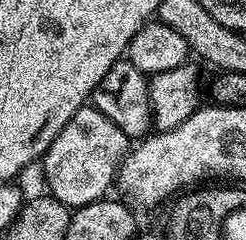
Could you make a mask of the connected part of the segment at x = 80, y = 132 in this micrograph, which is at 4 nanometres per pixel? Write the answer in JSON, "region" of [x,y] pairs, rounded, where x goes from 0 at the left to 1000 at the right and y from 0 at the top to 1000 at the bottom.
{"region":[[[382,446],[317,454],[248,529],[167,658],[175,738],[191,750],[187,800],[301,879],[333,854],[407,833],[435,783],[472,767],[484,688],[524,633],[524,579],[411,458]]]}

